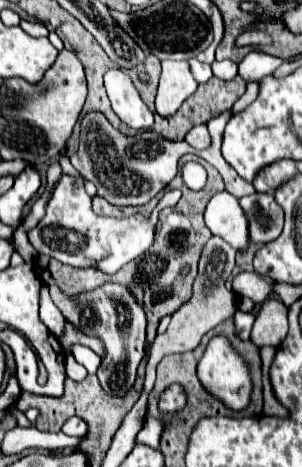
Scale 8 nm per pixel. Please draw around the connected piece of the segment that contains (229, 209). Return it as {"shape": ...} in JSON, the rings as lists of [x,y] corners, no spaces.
{"shape":[[[219,192],[209,200],[205,224],[211,234],[223,238],[237,252],[249,250],[249,220],[245,218],[245,212],[241,212],[239,200],[229,192]]]}

